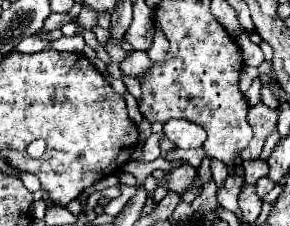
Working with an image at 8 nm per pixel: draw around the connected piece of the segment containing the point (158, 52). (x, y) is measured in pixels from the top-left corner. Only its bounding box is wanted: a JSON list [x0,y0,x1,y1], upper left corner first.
[147,30,169,62]

